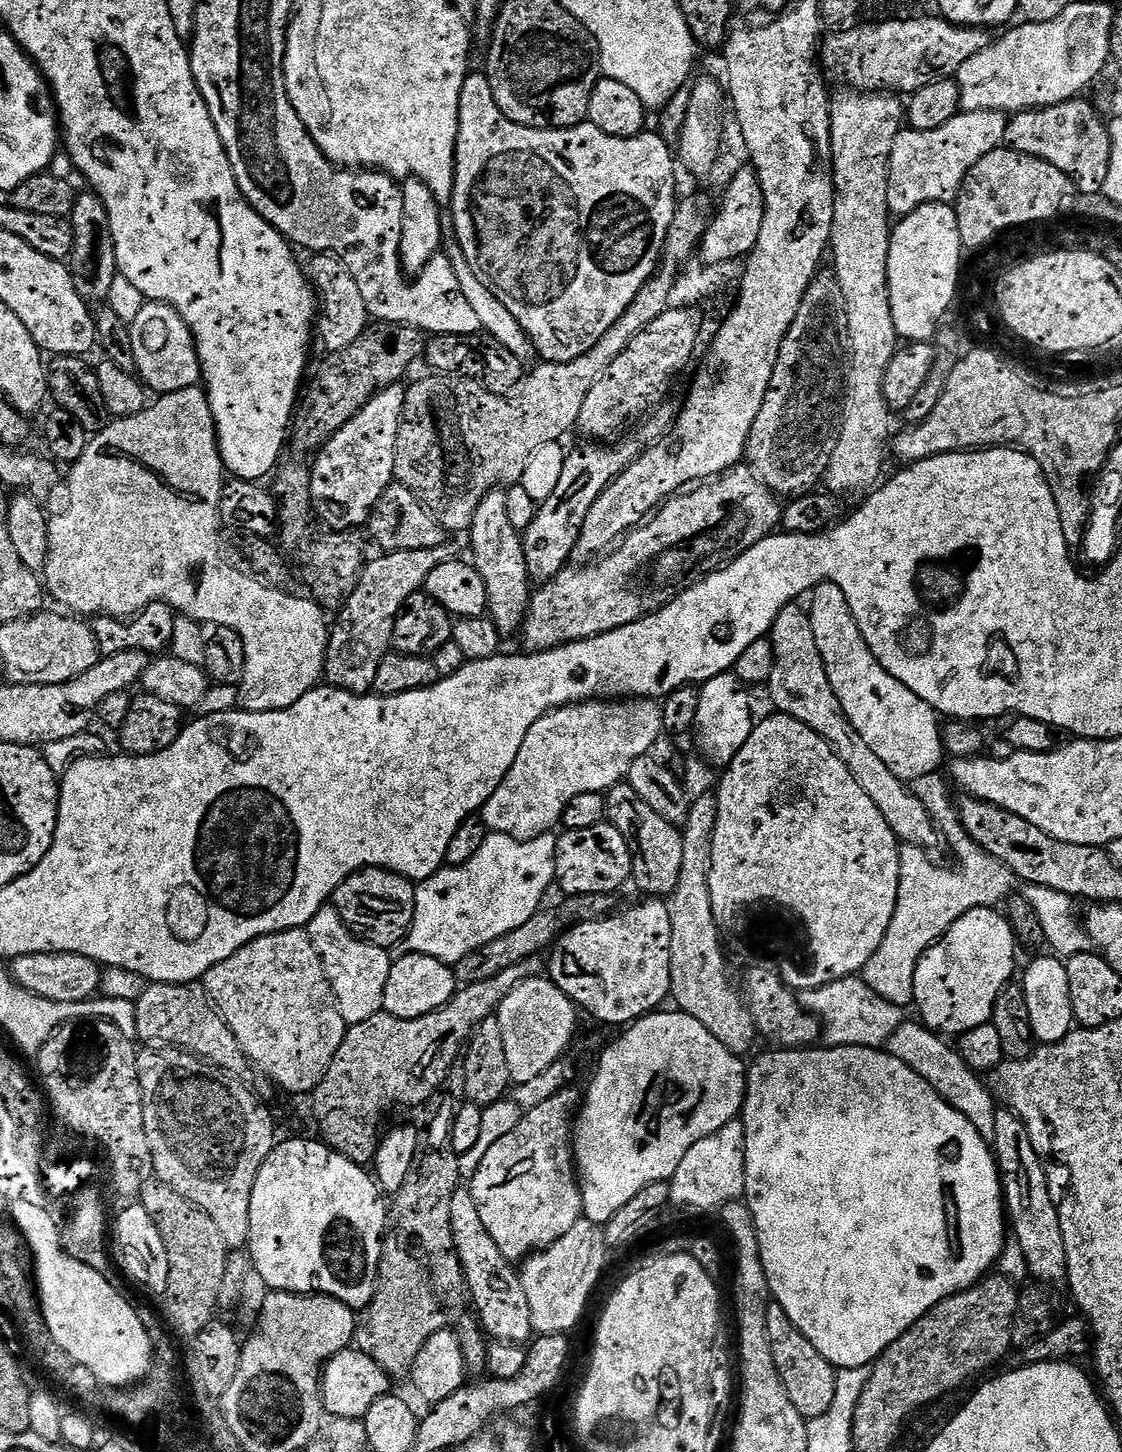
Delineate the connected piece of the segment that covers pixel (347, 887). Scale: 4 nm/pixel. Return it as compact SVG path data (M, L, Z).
M364 868L355 872L332 895L331 903L338 910L342 922L351 928L352 933L370 944L390 950L407 936L414 922L416 905L416 884L402 874L385 868Z

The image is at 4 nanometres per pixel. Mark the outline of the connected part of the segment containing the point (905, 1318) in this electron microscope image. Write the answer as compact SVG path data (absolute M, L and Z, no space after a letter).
M812 1046L807 1050L772 1051L776 1052L768 1052L765 1056L758 1057L747 1069L748 1089L744 1091L744 1107L742 1109L744 1133L746 1134L746 1186L744 1187L743 1199L748 1205L750 1214L754 1214L754 1226L758 1230L758 1246L762 1254L762 1266L766 1270L766 1278L772 1291L772 1300L780 1304L782 1310L786 1310L790 1322L794 1322L794 1326L798 1326L798 1330L802 1330L802 1334L806 1334L806 1338L814 1346L814 1350L818 1350L818 1354L822 1354L822 1358L826 1358L833 1368L837 1370L841 1368L866 1368L879 1360L880 1355L895 1340L902 1338L902 1334L906 1334L906 1330L910 1330L910 1326L914 1326L914 1322L918 1322L931 1308L938 1306L938 1302L942 1302L959 1292L964 1292L968 1288L973 1288L976 1283L983 1280L997 1267L1006 1243L1006 1237L1004 1237L1004 1232L1006 1236L1006 1205L1004 1189L1000 1183L1000 1169L996 1167L996 1157L989 1141L984 1140L982 1134L978 1134L978 1130L974 1130L970 1118L958 1114L958 1110L954 1110L954 1106L947 1104L934 1090L934 1086L930 1086L930 1082L926 1082L921 1076L914 1074L914 1070L910 1070L910 1066L906 1066L906 1062L894 1058L887 1050L869 1047Z

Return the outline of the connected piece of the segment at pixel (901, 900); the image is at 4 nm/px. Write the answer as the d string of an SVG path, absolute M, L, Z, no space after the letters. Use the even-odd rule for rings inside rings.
M940 774L923 776L911 781L910 787L936 821L946 844L952 847L952 852L956 855L956 876L924 876L928 872L928 864L924 860L912 860L909 864L907 861L906 866L901 867L898 902L894 918L890 918L890 930L886 930L882 946L874 950L874 958L866 962L862 973L866 986L870 986L875 994L888 1003L901 1006L911 1005L914 1001L914 970L918 970L918 962L924 957L924 951L941 940L944 931L954 926L954 922L958 922L962 914L975 908L1000 906L1018 887L1015 874L1002 862L998 862L998 858L982 850L982 846L978 846L978 842L974 842L970 834L966 834L957 805L954 800L952 804L948 797L949 785L946 780L944 785L942 777ZM979 868L988 872L989 878L1000 884L1000 889L988 888L988 880L979 872Z

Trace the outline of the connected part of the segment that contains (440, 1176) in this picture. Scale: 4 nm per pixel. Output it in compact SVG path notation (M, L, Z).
M457 1066L428 1099L428 1125L420 1133L414 1166L402 1190L390 1200L376 1293L358 1320L355 1347L374 1358L392 1378L407 1377L430 1334L459 1321L464 1304L466 1308L464 1267L454 1246L454 1230L450 1230L450 1198L462 1184L460 1157L452 1149L452 1127L457 1110L465 1103L465 1090L466 1074Z

